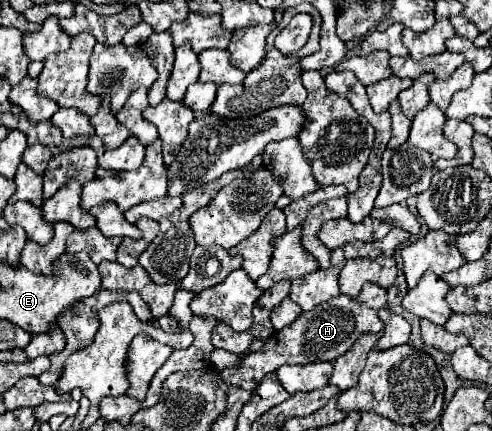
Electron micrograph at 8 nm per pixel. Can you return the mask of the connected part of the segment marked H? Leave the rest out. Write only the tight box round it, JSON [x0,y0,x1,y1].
[220,282,386,390]

